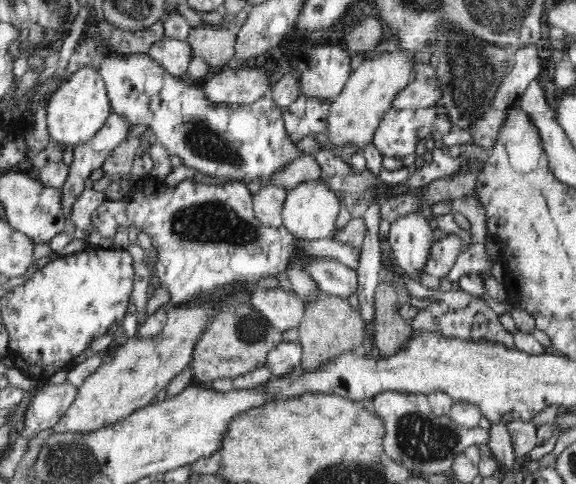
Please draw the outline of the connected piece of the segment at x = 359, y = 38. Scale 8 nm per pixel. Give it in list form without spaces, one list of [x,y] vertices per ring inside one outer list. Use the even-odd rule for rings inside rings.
[[[365,18],[361,20],[349,34],[345,34],[343,42],[347,50],[355,50],[355,54],[361,54],[373,50],[384,38],[384,29],[381,27],[381,21],[377,18]]]

